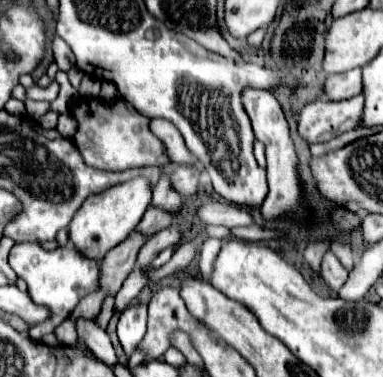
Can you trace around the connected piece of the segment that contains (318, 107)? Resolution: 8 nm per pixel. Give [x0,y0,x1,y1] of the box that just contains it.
[299,95,363,143]

